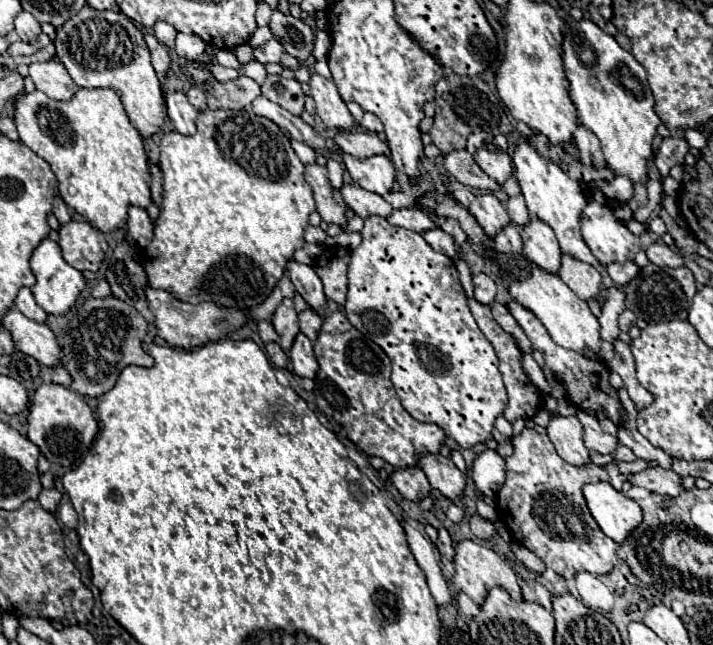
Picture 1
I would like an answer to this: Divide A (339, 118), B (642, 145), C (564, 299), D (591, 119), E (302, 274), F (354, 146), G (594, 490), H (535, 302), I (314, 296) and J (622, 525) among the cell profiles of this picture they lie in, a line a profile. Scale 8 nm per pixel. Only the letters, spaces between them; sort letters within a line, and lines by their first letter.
A
B D
C H
E I
F
G J

